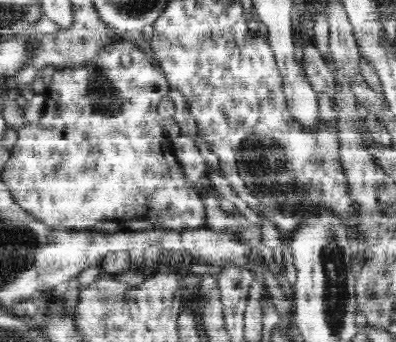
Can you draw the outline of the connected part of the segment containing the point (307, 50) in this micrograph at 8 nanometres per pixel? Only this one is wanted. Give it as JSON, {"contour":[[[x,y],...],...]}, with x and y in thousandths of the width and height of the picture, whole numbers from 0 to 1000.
{"contour":[[[785,129],[775,132],[765,143],[763,184],[768,184],[768,213],[790,263],[833,272],[843,298],[846,222],[821,187],[806,146]]]}

